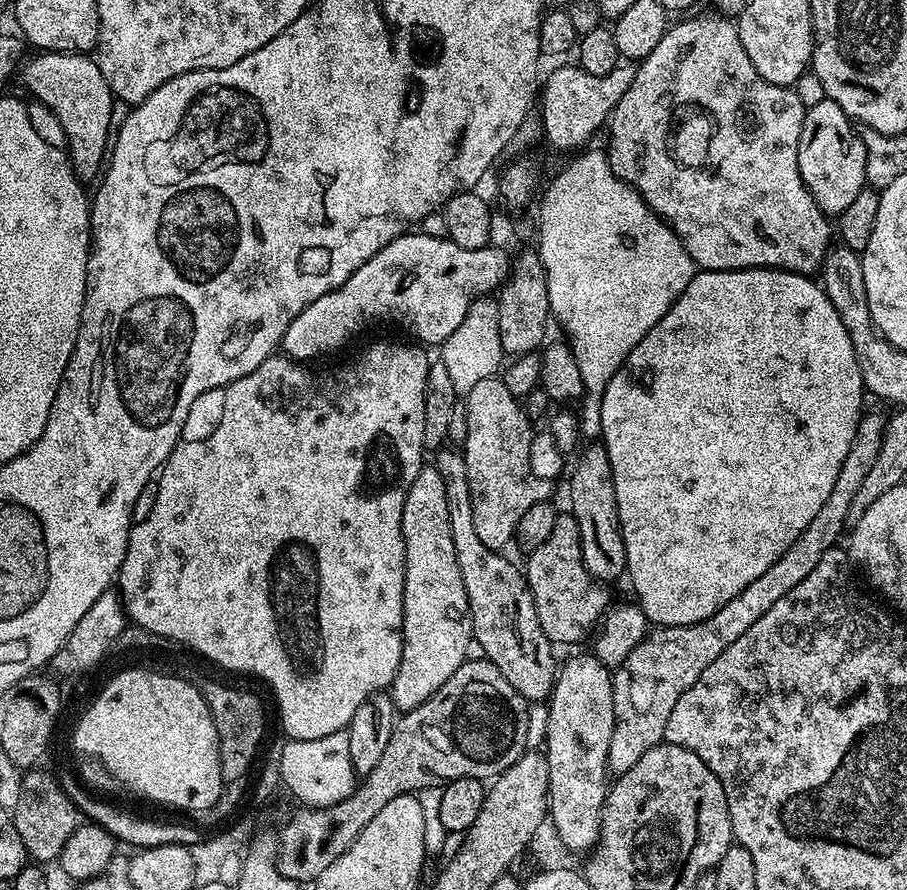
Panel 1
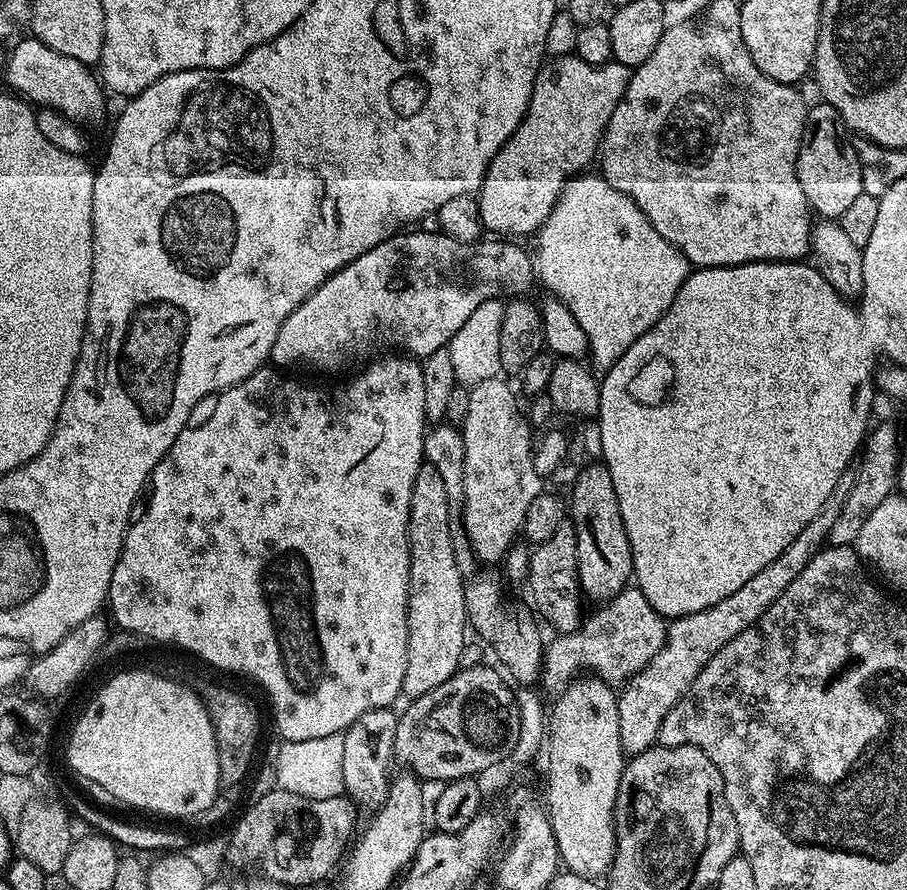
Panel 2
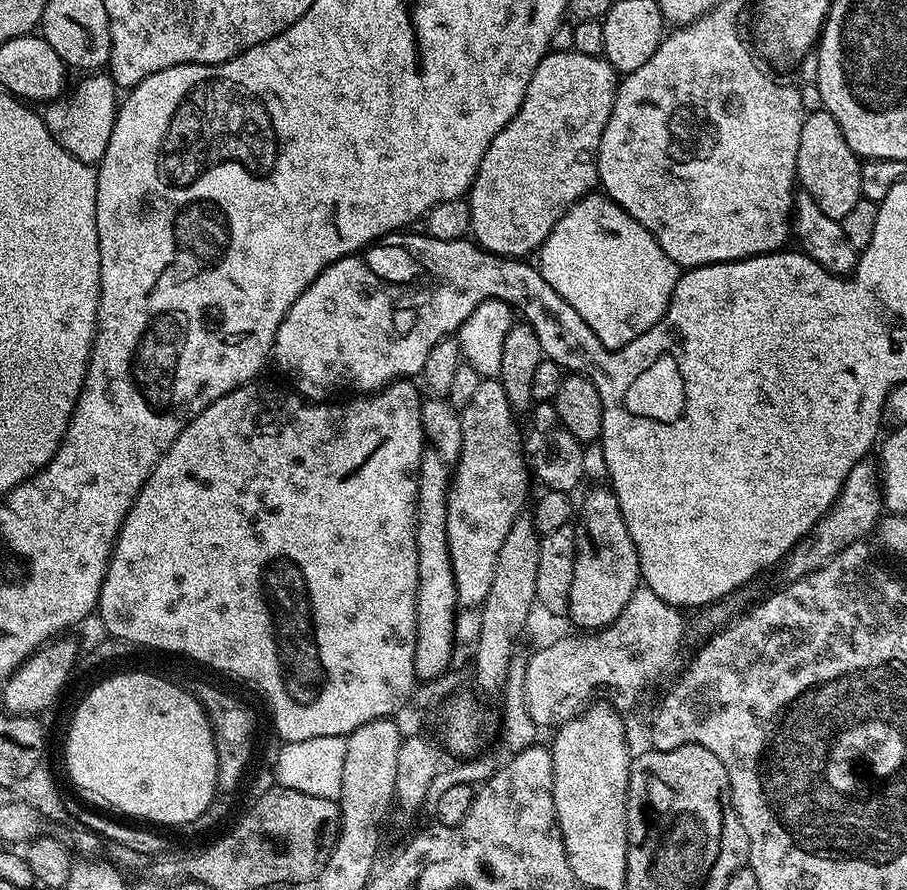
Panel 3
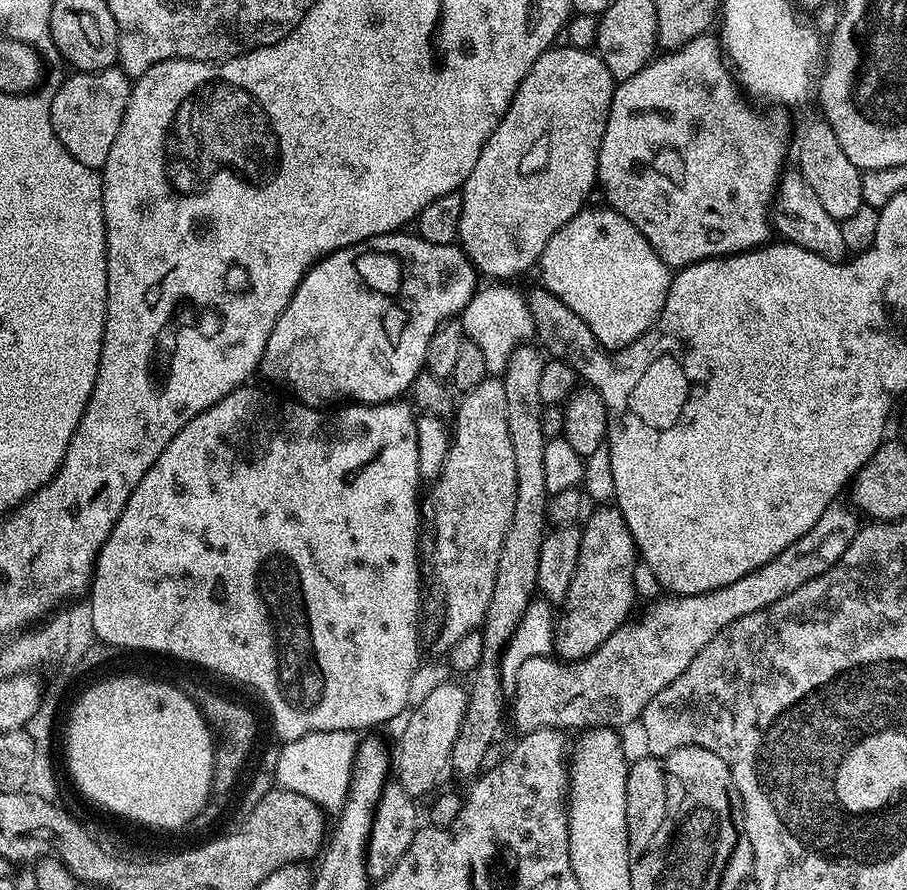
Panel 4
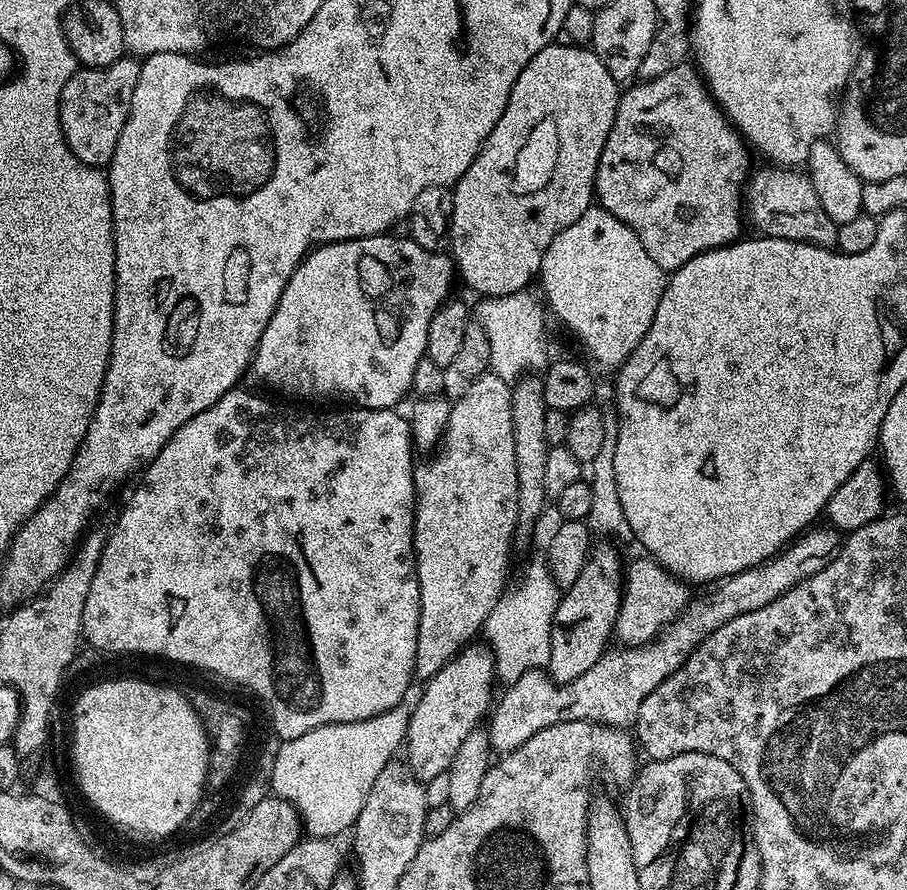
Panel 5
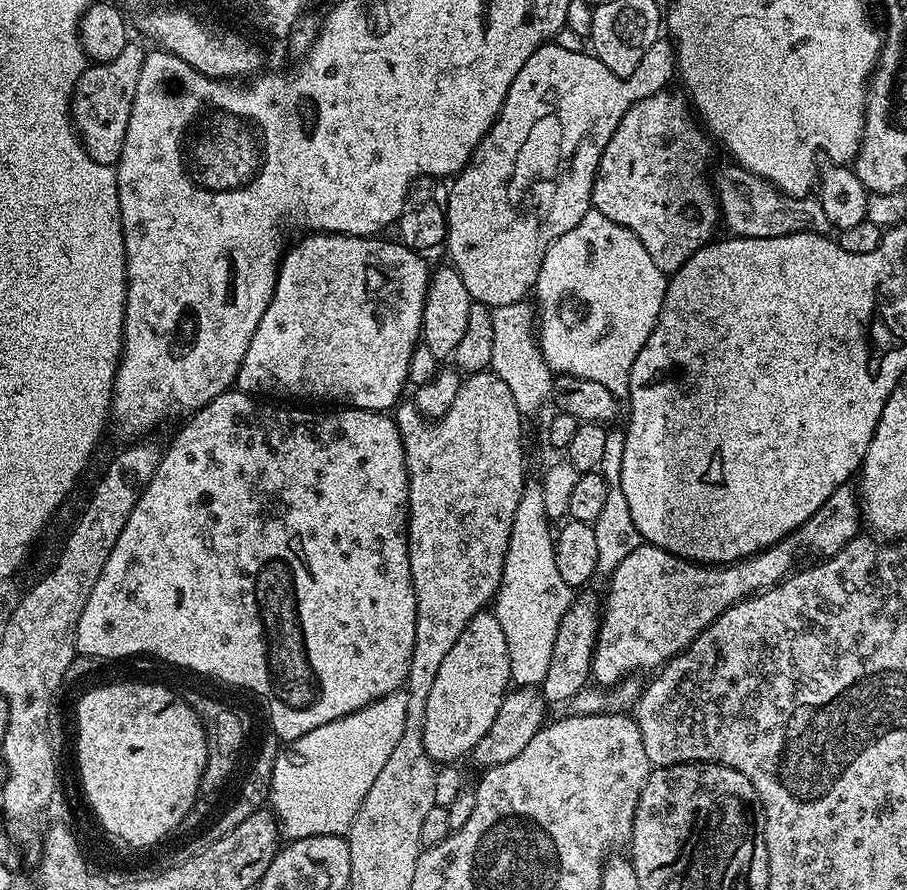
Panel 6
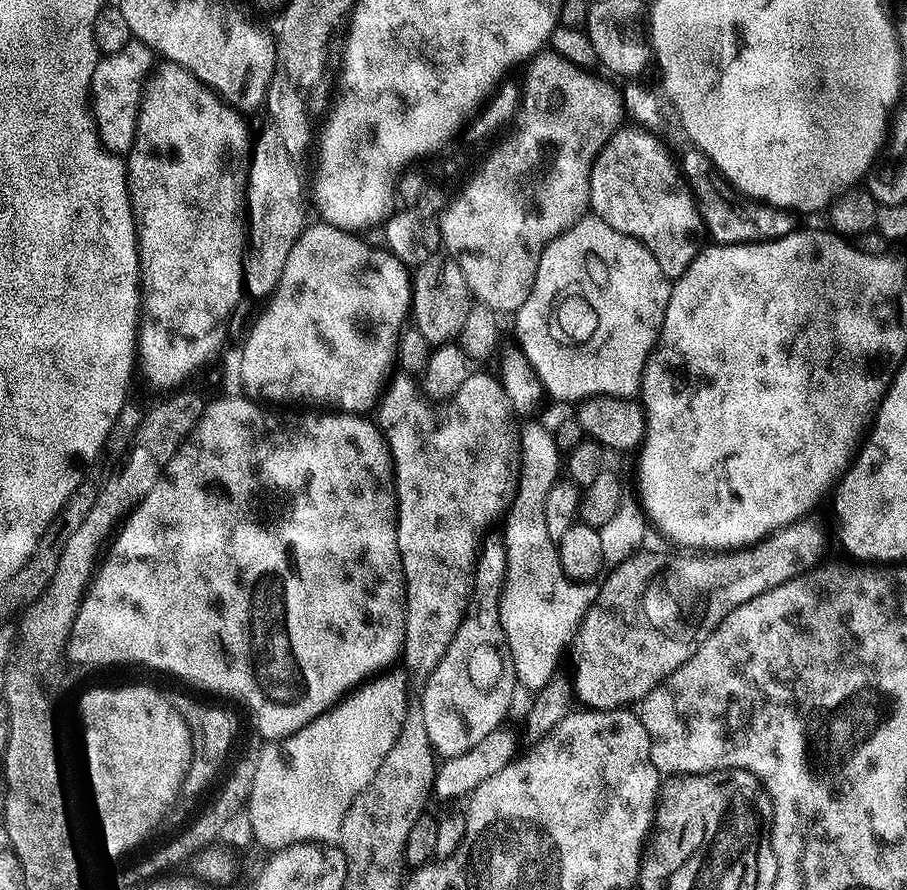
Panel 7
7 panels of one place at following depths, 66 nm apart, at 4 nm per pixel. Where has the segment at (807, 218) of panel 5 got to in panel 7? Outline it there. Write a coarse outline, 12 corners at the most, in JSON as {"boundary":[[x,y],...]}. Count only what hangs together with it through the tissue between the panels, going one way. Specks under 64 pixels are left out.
{"boundary":[[688,150],[682,176],[717,244],[797,231],[797,213],[745,198]]}

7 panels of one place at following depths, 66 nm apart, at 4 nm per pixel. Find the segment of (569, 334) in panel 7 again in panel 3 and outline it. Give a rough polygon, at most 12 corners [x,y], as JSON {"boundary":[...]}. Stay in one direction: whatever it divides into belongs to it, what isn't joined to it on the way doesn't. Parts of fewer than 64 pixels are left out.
{"boundary":[[603,194],[538,250],[609,350],[666,314],[682,275]]}

